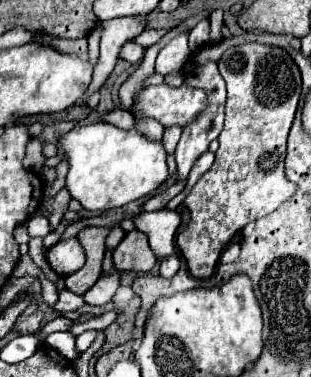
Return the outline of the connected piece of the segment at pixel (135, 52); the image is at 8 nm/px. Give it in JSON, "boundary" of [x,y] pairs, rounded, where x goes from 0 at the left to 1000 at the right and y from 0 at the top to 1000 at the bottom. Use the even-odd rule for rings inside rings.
{"boundary":[[[408,109],[408,114],[389,125],[383,151],[389,151],[395,162],[408,162],[408,167],[441,167],[447,156],[460,156],[460,141],[466,141],[466,130],[460,130],[453,119],[441,119],[434,109]]]}

